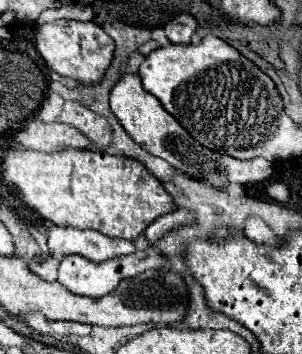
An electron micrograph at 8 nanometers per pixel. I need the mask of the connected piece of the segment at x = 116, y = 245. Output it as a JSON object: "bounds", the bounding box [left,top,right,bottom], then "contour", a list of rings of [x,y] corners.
{"bounds":[47,226,135,262],"contour":[[[49,226],[47,228],[47,244],[51,252],[63,252],[63,254],[81,254],[89,258],[91,262],[105,262],[119,256],[127,256],[135,252],[133,242],[121,240],[121,238],[109,238],[101,232],[91,230],[75,230],[75,228],[59,228]]]}

